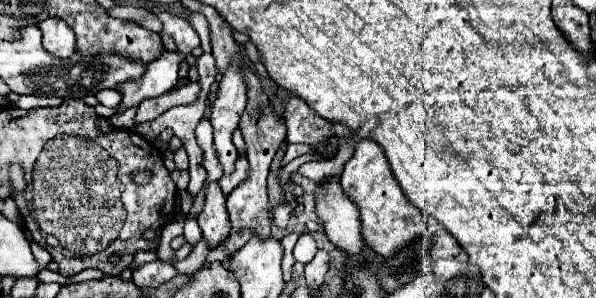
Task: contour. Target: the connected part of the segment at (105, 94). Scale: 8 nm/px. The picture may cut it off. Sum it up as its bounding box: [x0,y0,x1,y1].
[96,89,122,108]

